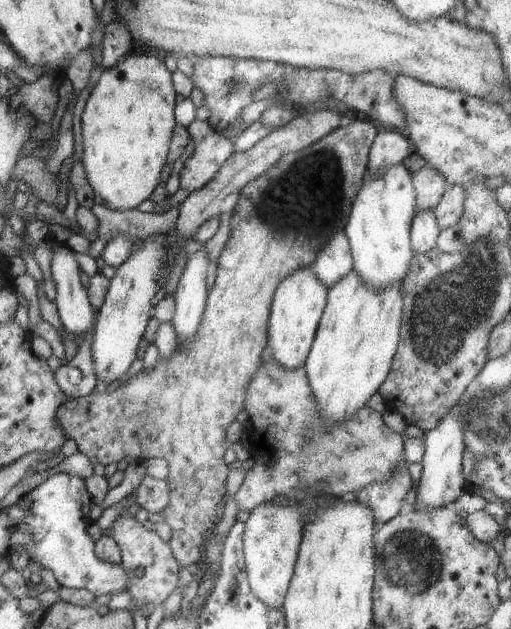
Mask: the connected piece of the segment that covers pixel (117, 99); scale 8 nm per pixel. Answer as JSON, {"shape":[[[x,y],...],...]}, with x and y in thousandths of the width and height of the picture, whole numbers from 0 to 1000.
{"shape":[[[278,81],[250,84],[217,108],[204,110],[188,137],[170,156],[160,180],[160,221],[164,269],[174,293],[192,305],[209,331],[235,335],[264,332],[276,321],[292,316],[301,299],[311,293],[311,277],[319,270],[335,213],[346,200],[341,186],[342,141],[335,129],[337,114],[321,97]]]}

